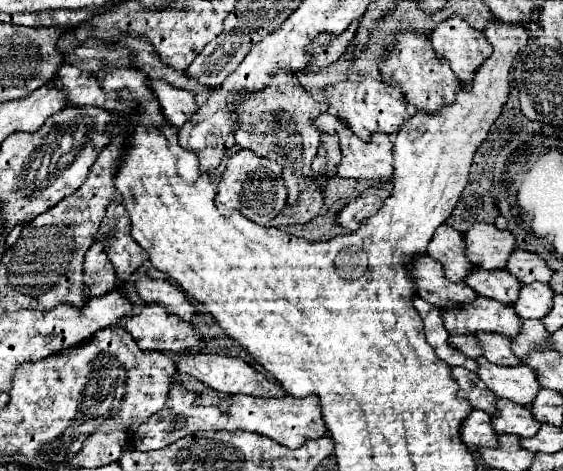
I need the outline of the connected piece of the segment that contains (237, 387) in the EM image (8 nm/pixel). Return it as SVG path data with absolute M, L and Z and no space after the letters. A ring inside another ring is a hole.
M181 353L177 363L177 371L183 375L193 375L193 379L209 385L211 389L217 389L219 393L243 393L243 395L261 395L261 397L283 397L287 395L285 389L277 383L271 383L263 373L255 371L251 365L247 365L239 357L227 357L227 355L205 355L205 353Z

